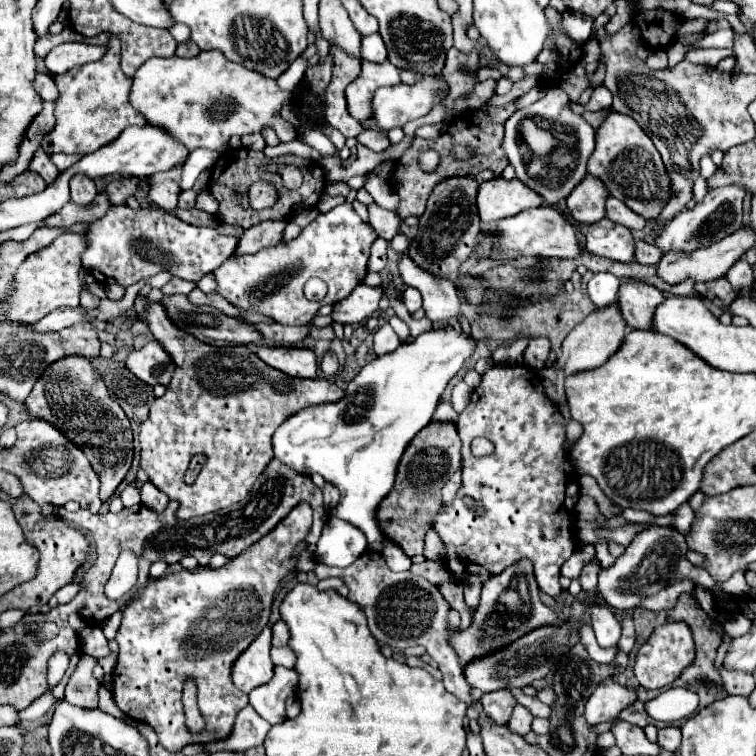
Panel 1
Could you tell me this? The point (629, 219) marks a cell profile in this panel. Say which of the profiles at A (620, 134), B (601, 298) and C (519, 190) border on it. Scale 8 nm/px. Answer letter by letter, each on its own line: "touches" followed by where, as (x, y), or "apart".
A: touches (629, 207)
B: apart
C: apart

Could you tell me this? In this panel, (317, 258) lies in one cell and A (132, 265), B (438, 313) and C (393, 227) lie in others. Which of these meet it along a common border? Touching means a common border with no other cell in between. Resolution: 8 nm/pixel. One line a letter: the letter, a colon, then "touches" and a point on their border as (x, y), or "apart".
A: touches (222, 262)
B: apart
C: touches (374, 229)

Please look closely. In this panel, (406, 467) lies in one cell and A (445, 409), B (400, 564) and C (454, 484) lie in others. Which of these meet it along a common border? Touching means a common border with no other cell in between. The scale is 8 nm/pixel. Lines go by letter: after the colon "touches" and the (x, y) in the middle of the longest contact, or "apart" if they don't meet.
A: touches (444, 422)
B: touches (402, 549)
C: touches (445, 483)

